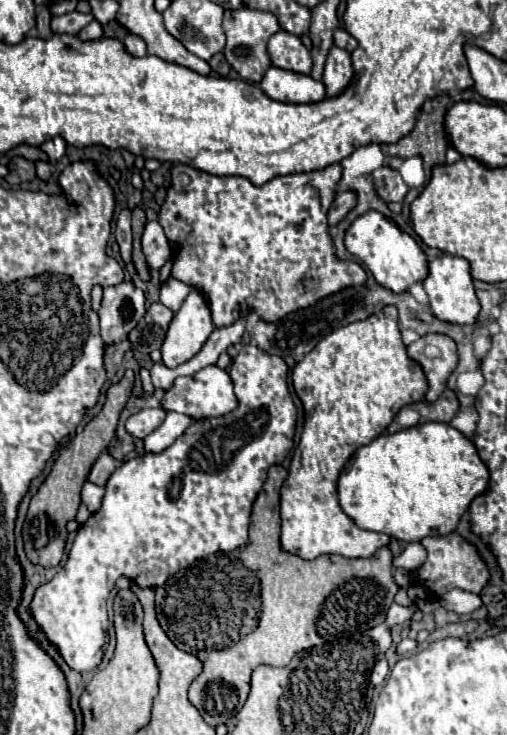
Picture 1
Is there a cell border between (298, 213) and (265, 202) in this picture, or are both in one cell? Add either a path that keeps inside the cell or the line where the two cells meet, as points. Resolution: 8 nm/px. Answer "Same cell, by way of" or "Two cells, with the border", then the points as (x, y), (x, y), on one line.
Same cell, by way of (293, 214)

